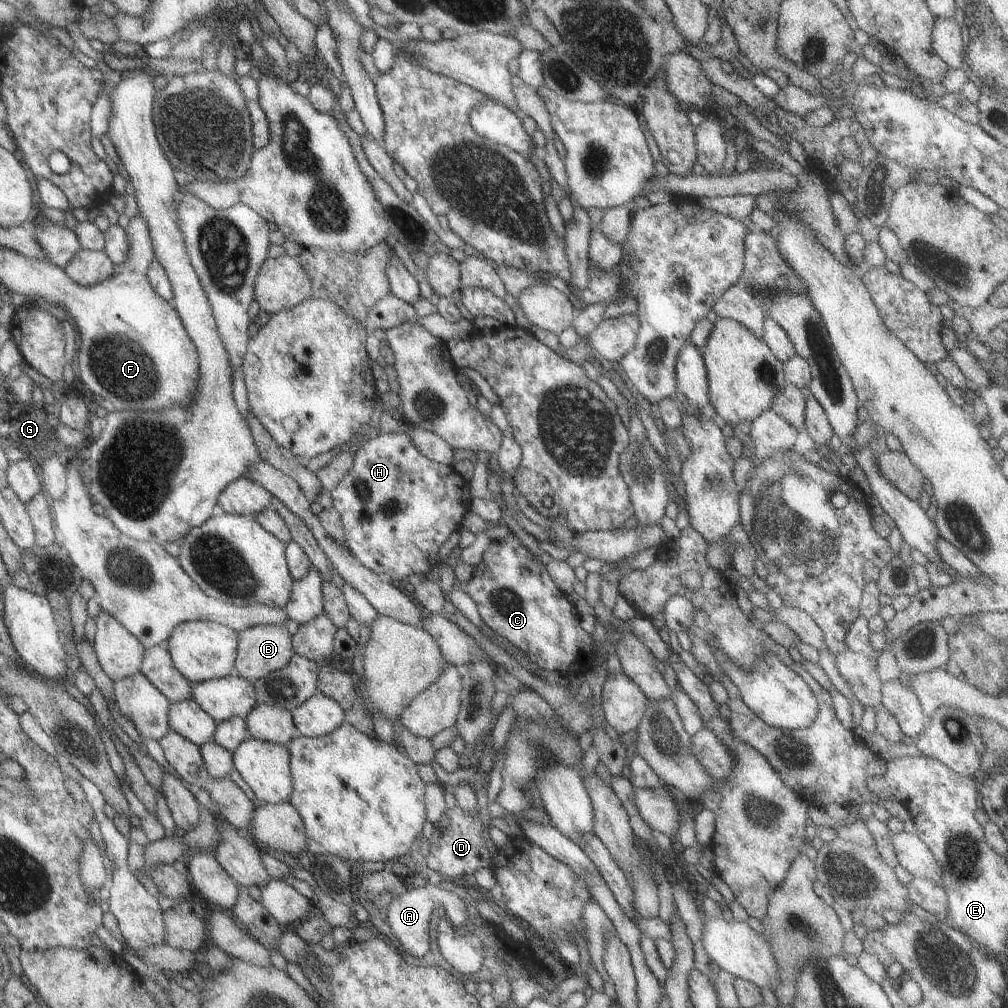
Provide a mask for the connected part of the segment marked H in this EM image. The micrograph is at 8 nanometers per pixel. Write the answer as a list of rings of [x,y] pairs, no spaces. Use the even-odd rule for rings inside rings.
[[[404,429],[391,434],[372,434],[371,438],[366,440],[365,443],[354,454],[353,463],[350,470],[346,473],[346,476],[340,481],[340,484],[331,490],[333,507],[337,510],[341,516],[341,523],[343,526],[343,535],[345,538],[345,546],[347,550],[361,562],[366,568],[372,570],[376,574],[388,574],[391,576],[392,581],[400,581],[405,583],[405,579],[410,574],[428,574],[432,570],[432,567],[437,564],[439,560],[438,550],[440,546],[450,538],[450,534],[454,531],[458,531],[461,528],[461,524],[464,515],[470,511],[472,497],[469,491],[469,481],[464,479],[458,471],[454,469],[454,466],[445,465],[439,462],[434,462],[429,458],[426,458],[408,438],[408,435],[404,432]]]

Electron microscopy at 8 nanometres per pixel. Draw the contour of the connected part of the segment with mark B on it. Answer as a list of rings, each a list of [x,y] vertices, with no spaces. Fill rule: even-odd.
[[[284,624],[256,625],[237,633],[237,655],[231,674],[254,684],[267,674],[286,666],[293,655],[293,640]]]

